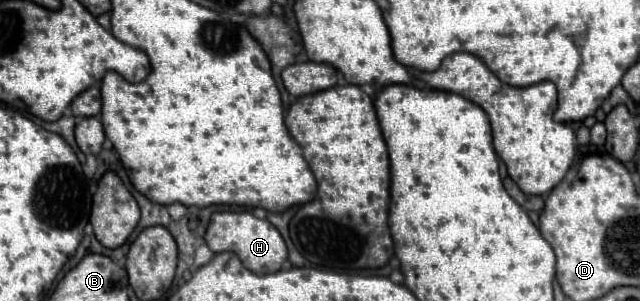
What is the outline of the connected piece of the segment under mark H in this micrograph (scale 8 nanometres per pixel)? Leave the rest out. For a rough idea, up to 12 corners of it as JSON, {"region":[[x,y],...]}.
{"region":[[217,211],[211,251],[233,251],[253,273],[287,259],[281,233],[252,211]]}

